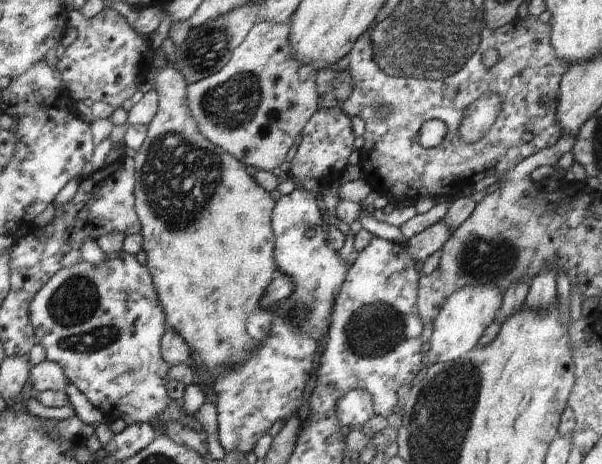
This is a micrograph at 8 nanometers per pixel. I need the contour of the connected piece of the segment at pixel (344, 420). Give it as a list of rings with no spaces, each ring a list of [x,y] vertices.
[[[353,389],[337,401],[335,413],[337,413],[337,419],[339,419],[341,427],[347,425],[349,429],[359,429],[361,431],[363,423],[369,421],[375,415],[373,397],[371,397],[369,391]]]

